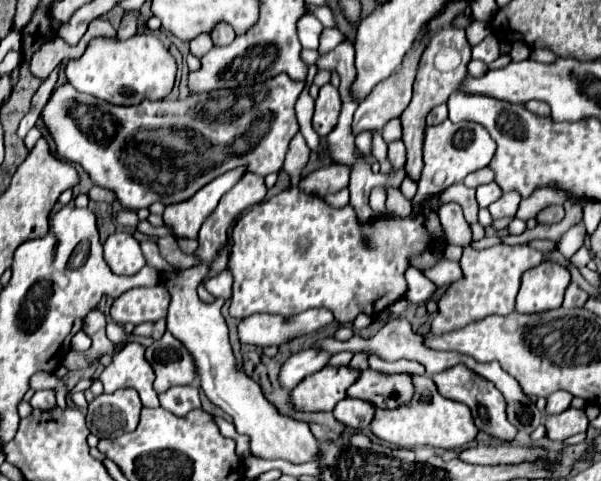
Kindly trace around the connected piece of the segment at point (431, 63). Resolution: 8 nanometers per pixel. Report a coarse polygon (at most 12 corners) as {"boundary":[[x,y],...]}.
{"boundary":[[463,28],[425,48],[413,100],[401,114],[405,172],[417,182],[425,116],[467,76]]}

